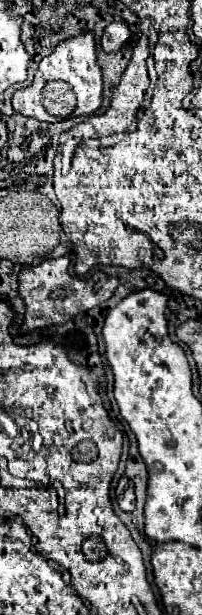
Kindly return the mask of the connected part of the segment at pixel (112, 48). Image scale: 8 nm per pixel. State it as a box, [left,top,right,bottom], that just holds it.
[101,20,131,52]

